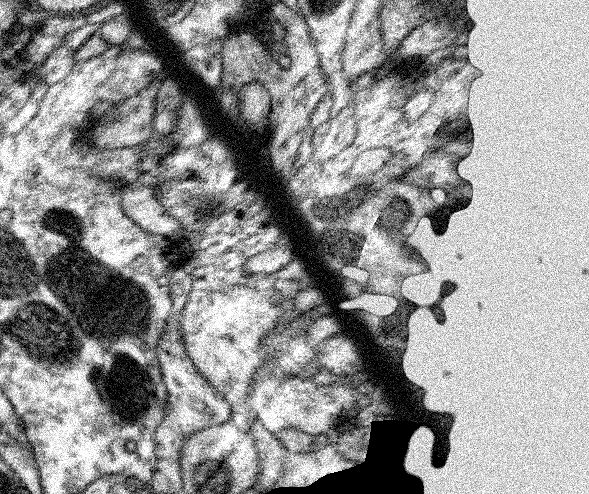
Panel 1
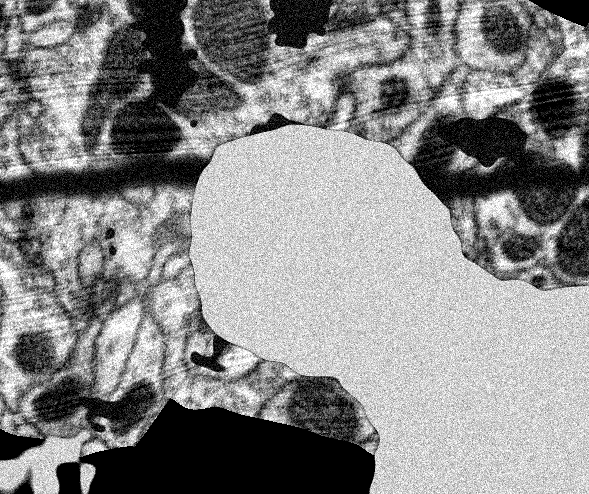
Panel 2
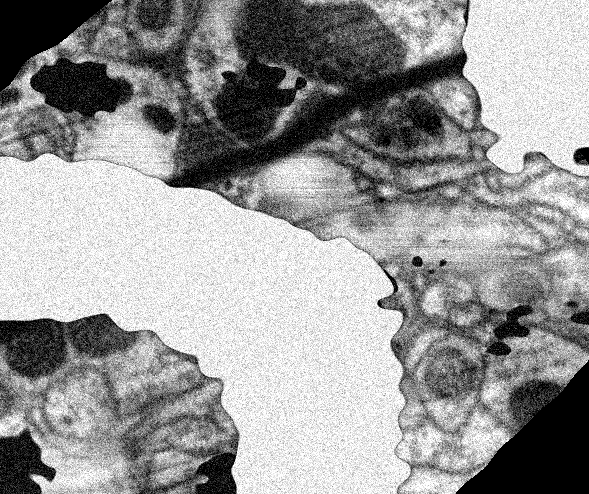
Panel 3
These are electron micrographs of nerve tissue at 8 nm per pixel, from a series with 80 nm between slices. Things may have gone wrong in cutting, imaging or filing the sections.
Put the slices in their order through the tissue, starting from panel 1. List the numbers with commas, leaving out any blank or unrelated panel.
1, 2, 3

